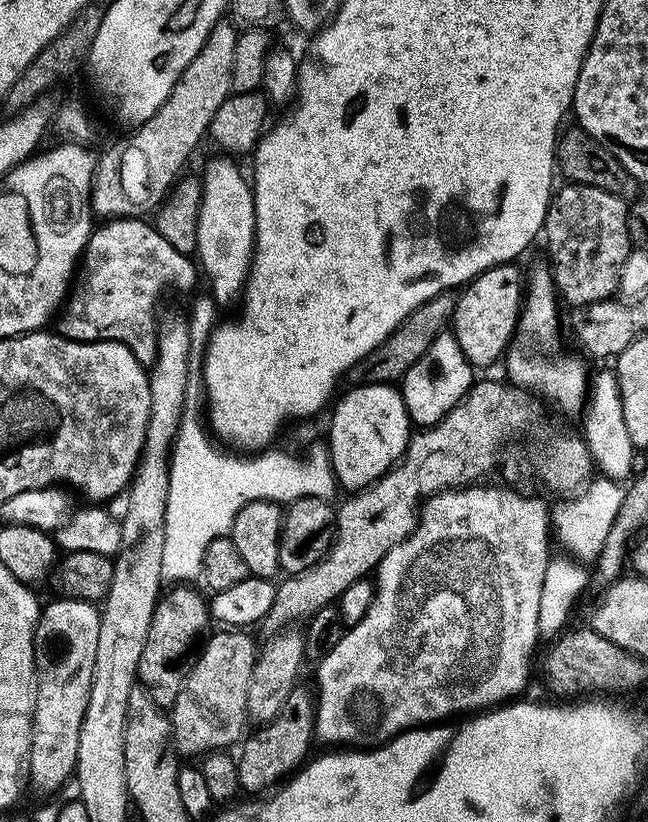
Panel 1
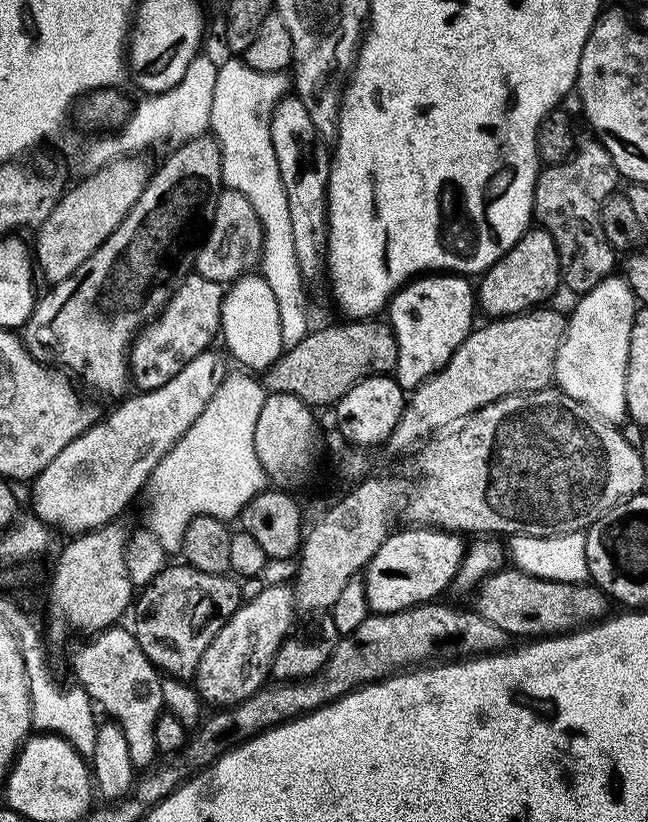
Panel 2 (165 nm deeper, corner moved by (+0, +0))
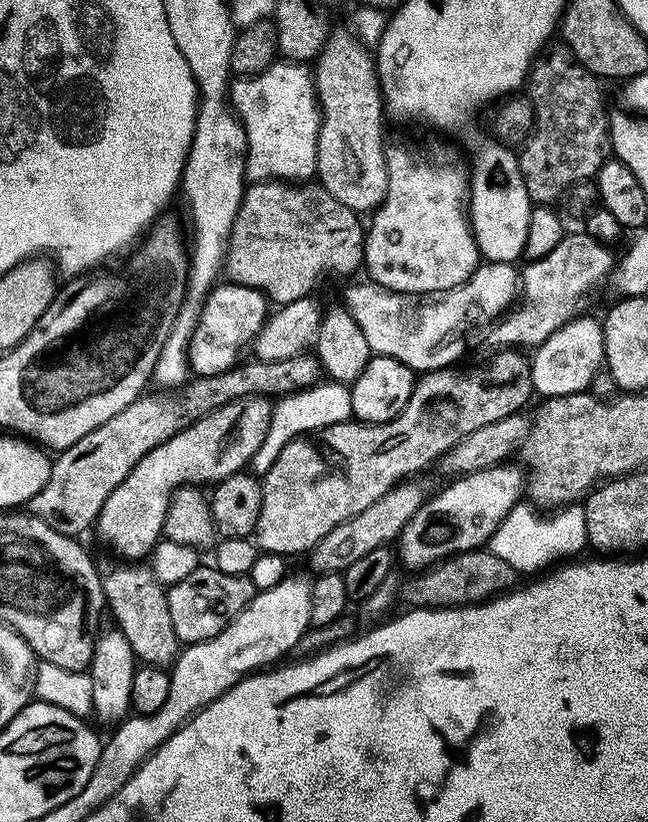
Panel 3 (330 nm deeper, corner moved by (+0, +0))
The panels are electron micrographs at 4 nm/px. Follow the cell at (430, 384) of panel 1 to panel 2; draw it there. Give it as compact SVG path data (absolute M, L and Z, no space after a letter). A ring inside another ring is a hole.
M425 274L408 281L387 309L386 320L398 342L398 362L394 379L398 387L416 390L422 382L432 378L450 362L454 350L462 346L474 327L472 315L477 315L478 305L474 284L463 274Z

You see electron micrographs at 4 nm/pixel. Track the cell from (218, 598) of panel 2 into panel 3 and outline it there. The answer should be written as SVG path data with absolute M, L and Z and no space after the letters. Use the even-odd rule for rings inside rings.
M201 566L194 569L182 582L167 585L171 621L177 638L185 645L214 638L251 602L256 595L257 585L251 584L248 576L231 576L218 571L214 566Z

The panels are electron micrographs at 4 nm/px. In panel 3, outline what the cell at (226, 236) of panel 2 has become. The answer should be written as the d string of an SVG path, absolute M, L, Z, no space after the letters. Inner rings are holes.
M283 179L258 180L244 189L236 221L228 236L226 276L233 284L250 286L264 293L273 305L283 306L311 297L316 280L327 276L348 276L360 272L364 262L364 233L357 213L334 206L327 192L316 182L285 182Z

